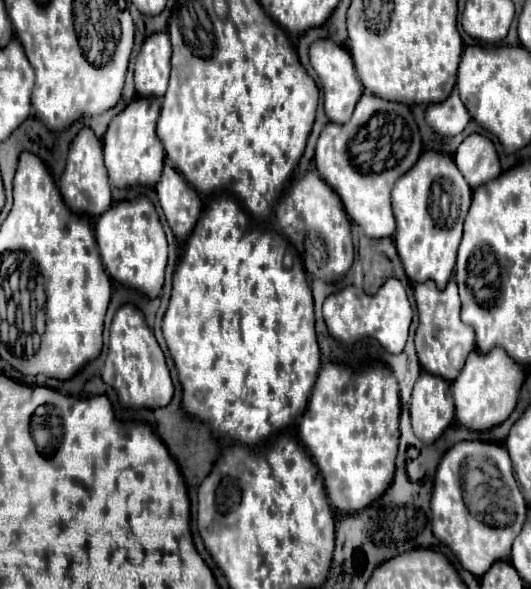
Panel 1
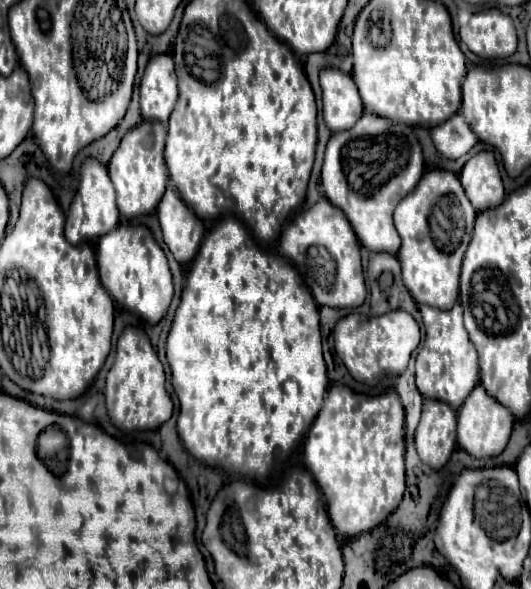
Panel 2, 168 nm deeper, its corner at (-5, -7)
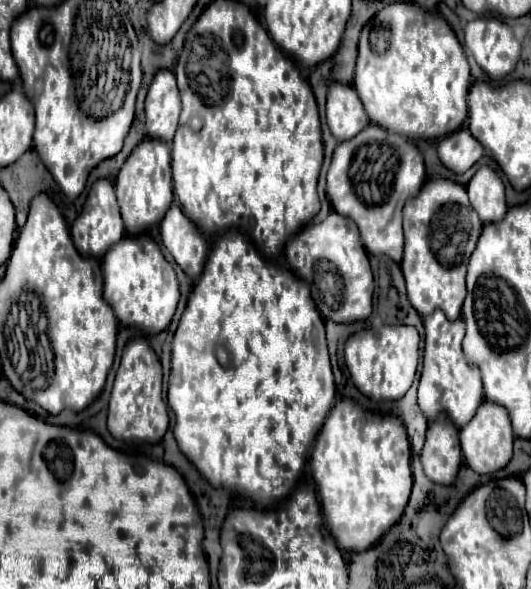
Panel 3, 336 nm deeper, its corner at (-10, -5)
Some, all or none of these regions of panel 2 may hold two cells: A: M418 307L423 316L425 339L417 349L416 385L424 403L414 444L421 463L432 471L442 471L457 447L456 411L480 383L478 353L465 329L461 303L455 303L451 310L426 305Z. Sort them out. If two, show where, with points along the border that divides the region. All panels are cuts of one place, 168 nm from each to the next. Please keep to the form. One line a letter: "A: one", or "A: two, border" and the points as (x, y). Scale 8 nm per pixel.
A: two, border (424, 399), (431, 398), (444, 401), (456, 410)

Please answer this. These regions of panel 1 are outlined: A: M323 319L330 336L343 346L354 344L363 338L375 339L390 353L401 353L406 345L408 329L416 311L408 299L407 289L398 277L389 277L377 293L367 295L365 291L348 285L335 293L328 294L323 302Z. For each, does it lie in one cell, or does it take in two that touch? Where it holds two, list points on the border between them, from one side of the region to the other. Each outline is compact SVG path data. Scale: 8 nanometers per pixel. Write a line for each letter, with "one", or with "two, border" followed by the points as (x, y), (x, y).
A: one

